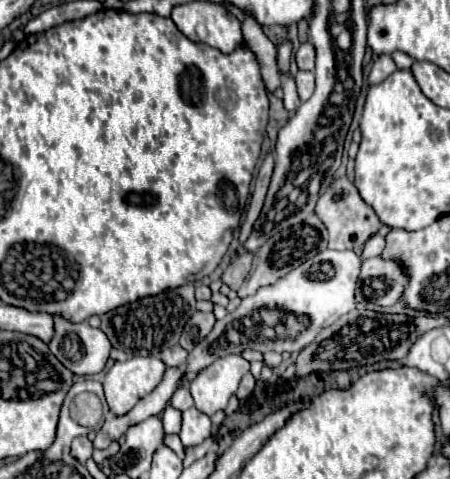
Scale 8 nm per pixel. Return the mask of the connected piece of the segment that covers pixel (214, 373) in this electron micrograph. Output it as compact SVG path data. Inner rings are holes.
M241 356L215 360L209 368L205 368L205 372L195 376L193 384L189 384L195 408L207 416L213 416L217 410L225 410L245 372L249 372L249 362Z

